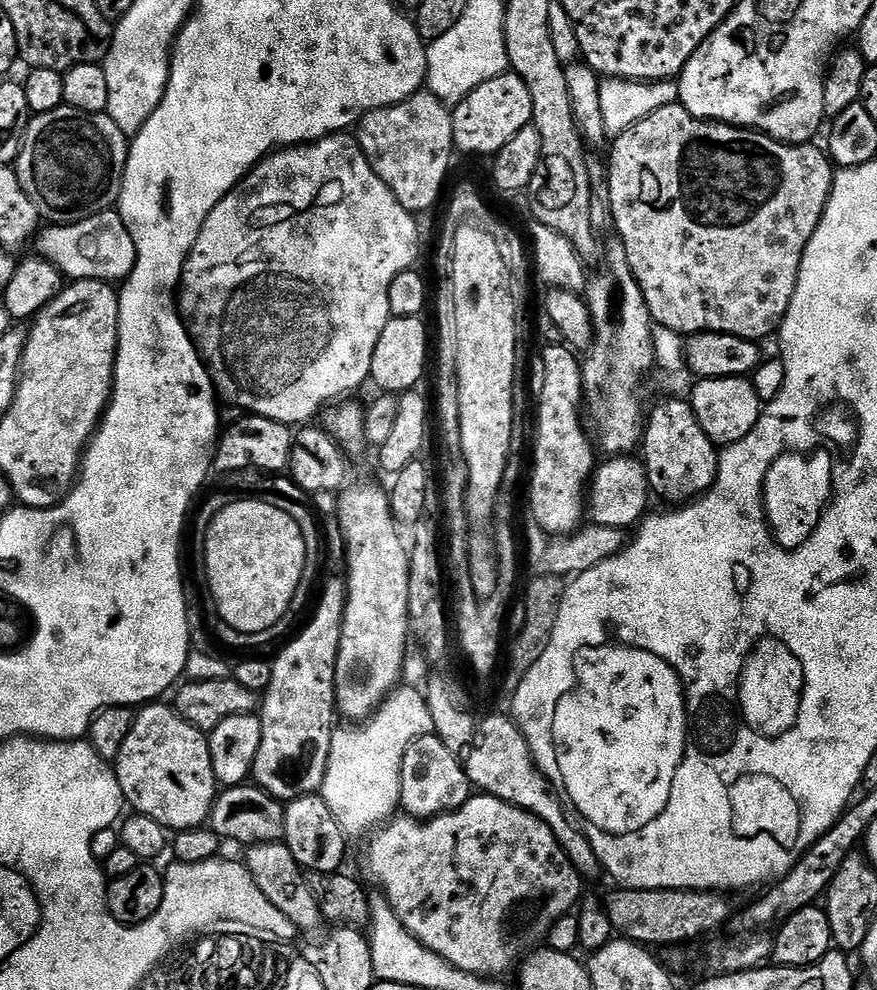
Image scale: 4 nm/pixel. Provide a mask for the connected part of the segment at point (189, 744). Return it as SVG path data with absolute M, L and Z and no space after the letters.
M152 702L141 707L135 713L130 734L122 742L122 750L114 762L114 771L122 786L122 794L137 813L154 818L173 833L185 832L188 828L201 827L212 812L212 803L218 795L218 785L214 768L210 762L208 738L176 713L175 707L164 705L164 702Z

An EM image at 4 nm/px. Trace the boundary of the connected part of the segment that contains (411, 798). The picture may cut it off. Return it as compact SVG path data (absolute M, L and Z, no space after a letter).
M423 736L409 744L400 770L400 808L407 815L417 820L430 820L446 812L455 812L469 799L468 775L439 736Z

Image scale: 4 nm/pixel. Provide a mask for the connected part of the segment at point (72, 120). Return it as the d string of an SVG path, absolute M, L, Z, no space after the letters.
M61 106L50 110L49 112L41 112L33 115L28 121L28 128L24 132L24 137L20 143L20 152L16 156L14 171L18 182L22 186L22 190L26 190L26 198L30 198L30 202L34 202L34 206L38 210L41 221L53 224L77 224L86 218L90 218L99 212L109 211L113 207L114 201L120 194L120 183L124 180L124 167L128 161L128 150L130 147L129 137L122 134L122 130L118 130L118 126L114 126L114 118L110 118L107 112L83 112L77 108Z

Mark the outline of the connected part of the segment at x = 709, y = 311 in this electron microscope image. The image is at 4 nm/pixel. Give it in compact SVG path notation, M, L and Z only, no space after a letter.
M670 104L662 106L661 109L654 110L648 117L642 118L641 121L630 126L621 136L615 137L611 141L612 153L606 159L606 189L608 188L608 204L612 207L612 220L616 223L616 232L620 235L620 240L624 243L623 259L627 261L628 269L632 272L633 279L636 280L637 286L640 287L641 293L644 295L644 302L648 308L648 315L652 317L657 325L660 324L664 328L669 328L672 332L684 332L683 334L695 334L697 332L721 332L722 334L730 334L737 336L743 340L751 340L760 342L763 336L768 336L779 329L780 324L784 320L784 315L788 313L790 302L794 298L794 290L798 282L798 274L800 273L800 263L804 257L806 246L810 242L810 238L814 234L814 230L818 226L818 222L822 218L822 214L828 205L828 195L832 193L832 178L834 175L833 165L830 163L827 155L823 151L820 152L815 147L815 143L807 144L784 144L781 140L771 140L769 136L765 136L762 132L749 130L747 128L738 128L734 124L725 124L723 122L713 122L710 120L698 120L686 111L679 104Z

